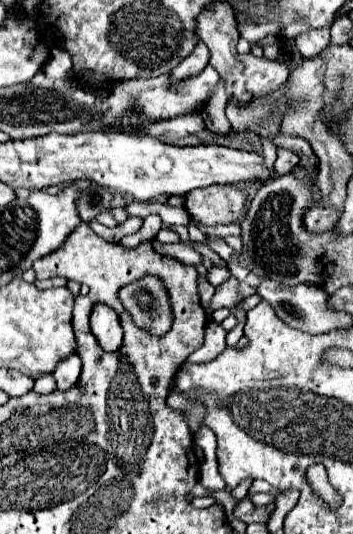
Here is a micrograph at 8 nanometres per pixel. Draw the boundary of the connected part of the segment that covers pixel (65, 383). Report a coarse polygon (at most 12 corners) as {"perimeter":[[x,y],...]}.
{"perimeter":[[69,355],[57,365],[54,375],[60,391],[80,379],[80,357]]}

